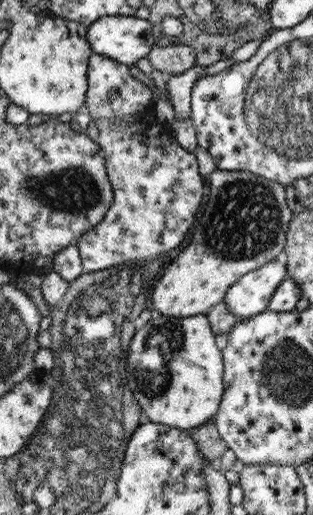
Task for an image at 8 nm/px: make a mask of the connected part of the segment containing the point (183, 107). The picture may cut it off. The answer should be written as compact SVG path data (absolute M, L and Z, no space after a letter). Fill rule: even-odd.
M193 66L182 74L166 75L166 82L170 93L170 102L174 107L174 117L185 119L190 116L191 111L191 88L197 78L205 73L205 68Z

